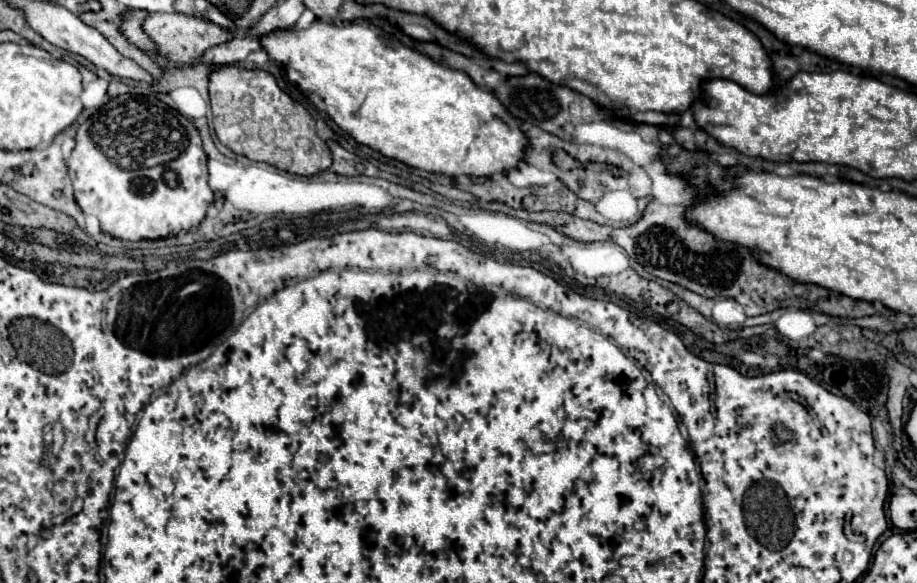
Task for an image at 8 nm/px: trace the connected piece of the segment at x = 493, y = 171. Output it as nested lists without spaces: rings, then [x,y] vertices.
[[[314,20],[306,30],[272,32],[262,38],[262,46],[270,60],[282,64],[286,72],[290,72],[290,82],[294,82],[344,132],[386,158],[396,158],[412,168],[446,174],[450,178],[494,178],[514,170],[526,156],[526,132],[492,92],[478,88],[468,74],[450,70],[412,48],[388,40],[366,20],[344,26]]]

